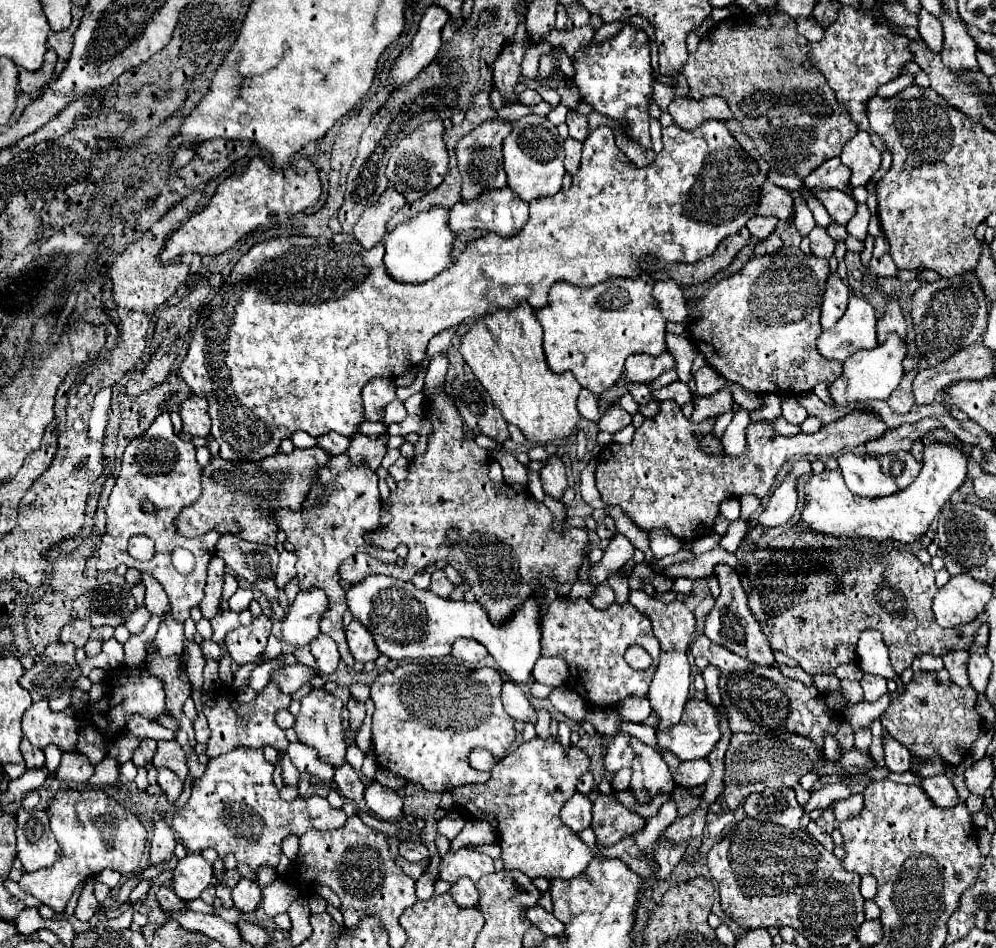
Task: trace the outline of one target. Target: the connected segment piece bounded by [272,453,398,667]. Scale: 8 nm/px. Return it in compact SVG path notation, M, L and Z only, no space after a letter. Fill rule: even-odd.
M346 453L332 455L326 467L316 471L316 479L300 505L300 509L274 509L272 517L278 527L286 533L286 539L296 547L298 563L298 583L300 589L318 587L330 599L330 609L322 617L322 633L332 637L340 649L342 661L352 667L354 657L348 651L348 643L342 631L342 615L346 611L346 595L344 589L338 587L338 569L340 563L356 553L368 553L384 563L396 563L398 557L390 555L390 551L382 551L378 547L370 547L364 543L364 533L378 527L380 523L380 493L378 493L378 475L364 465L350 465L350 457Z

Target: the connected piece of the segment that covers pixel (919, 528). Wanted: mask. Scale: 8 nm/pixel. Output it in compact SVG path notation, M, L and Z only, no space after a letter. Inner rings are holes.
M932 441L924 447L924 459L920 475L914 479L914 483L888 497L878 499L866 499L858 497L852 491L848 491L840 469L834 471L822 471L818 475L812 475L806 483L806 505L802 511L800 521L808 531L818 533L830 533L838 537L868 537L868 539L894 539L900 543L914 543L918 541L940 507L950 499L954 491L964 483L966 479L966 467L970 461L970 445L956 443L944 443L944 441Z

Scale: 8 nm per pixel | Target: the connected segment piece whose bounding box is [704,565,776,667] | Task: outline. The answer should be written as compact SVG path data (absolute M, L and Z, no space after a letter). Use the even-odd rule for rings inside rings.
M716 565L714 573L716 573L718 583L720 583L720 595L716 599L716 605L712 607L712 611L706 617L704 635L710 641L714 641L716 645L724 645L732 653L736 653L736 655L740 655L740 657L744 657L748 661L754 661L756 665L772 665L774 667L776 665L774 653L770 649L768 639L762 633L758 621L752 617L752 613L748 609L746 593L744 593L744 589L740 585L740 579L738 579L736 571L732 567L726 567L726 565Z

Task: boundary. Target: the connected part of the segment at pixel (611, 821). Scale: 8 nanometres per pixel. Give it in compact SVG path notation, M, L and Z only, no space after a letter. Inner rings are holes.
M614 795L598 797L592 807L594 819L592 829L596 841L604 847L612 847L622 837L636 835L644 827L644 819L640 815L630 813L624 805L620 805Z

